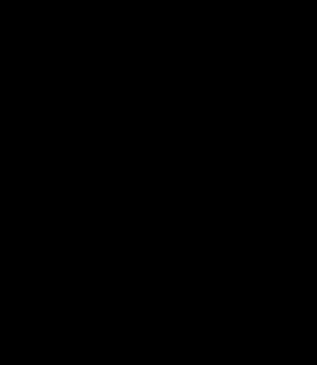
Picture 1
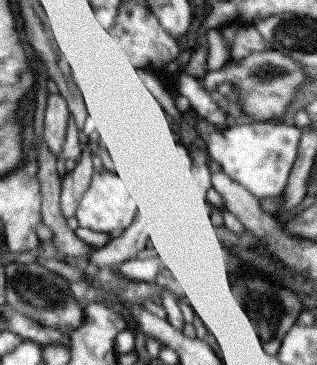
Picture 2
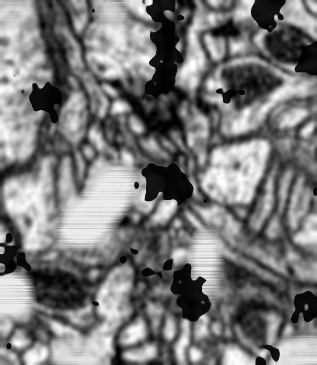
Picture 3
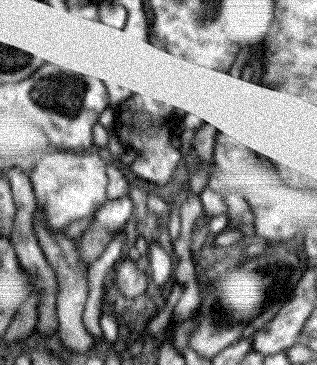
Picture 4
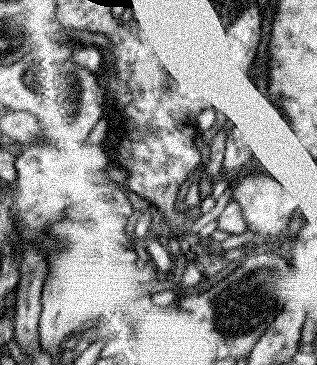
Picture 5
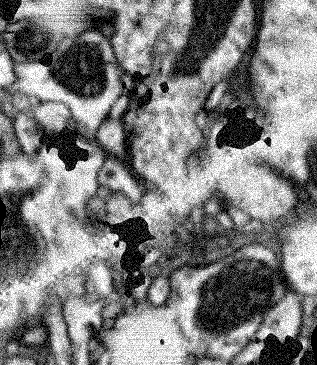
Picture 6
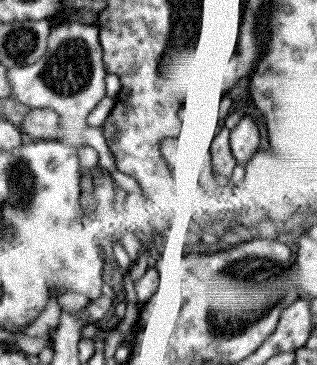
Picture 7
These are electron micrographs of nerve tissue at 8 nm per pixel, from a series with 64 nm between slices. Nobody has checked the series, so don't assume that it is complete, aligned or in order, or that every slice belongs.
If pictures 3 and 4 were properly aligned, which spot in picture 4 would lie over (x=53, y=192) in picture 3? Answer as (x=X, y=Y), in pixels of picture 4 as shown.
(x=265, y=204)

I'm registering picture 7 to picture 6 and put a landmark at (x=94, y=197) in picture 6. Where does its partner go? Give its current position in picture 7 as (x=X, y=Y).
(x=79, y=196)

